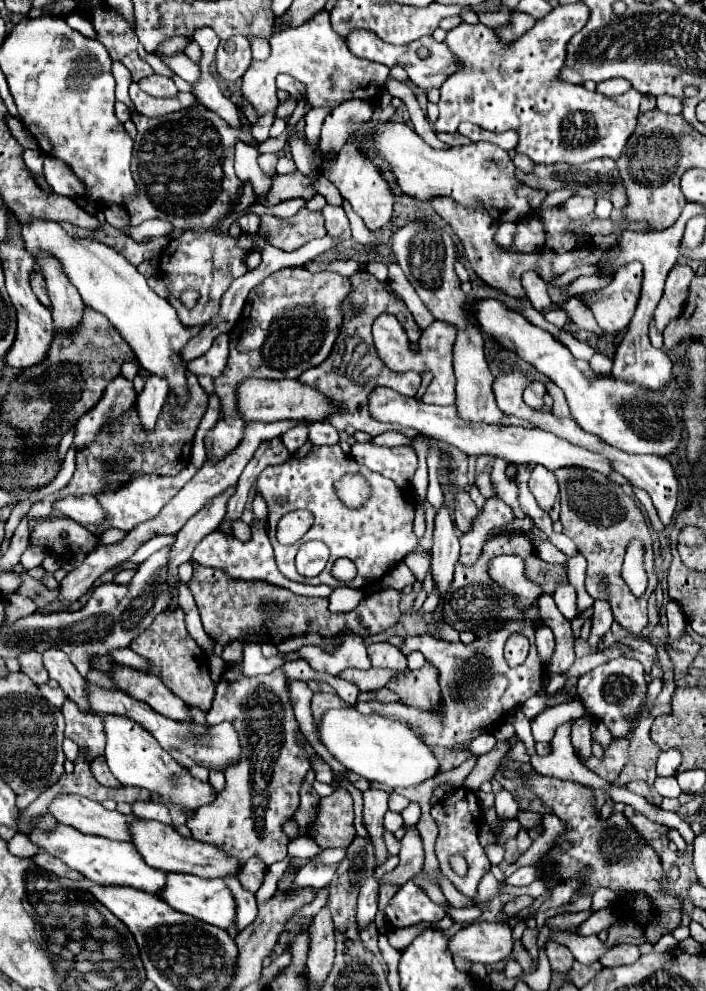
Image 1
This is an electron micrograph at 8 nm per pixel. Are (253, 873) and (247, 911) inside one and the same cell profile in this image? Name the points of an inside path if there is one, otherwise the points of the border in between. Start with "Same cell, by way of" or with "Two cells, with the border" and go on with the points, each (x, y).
Two cells, with the border (237, 875), (239, 881), (241, 882), (241, 885), (243, 886), (243, 889), (246, 889), (251, 893), (256, 893)

